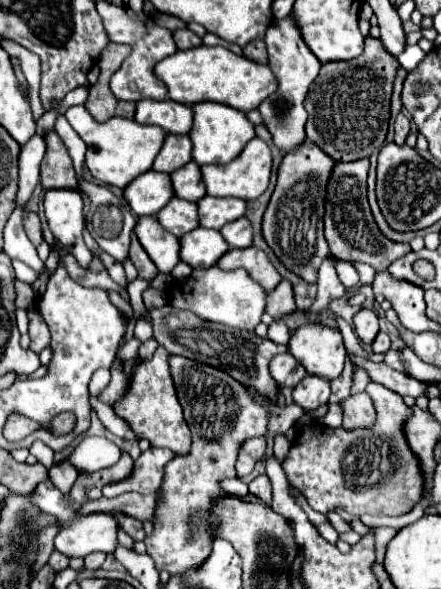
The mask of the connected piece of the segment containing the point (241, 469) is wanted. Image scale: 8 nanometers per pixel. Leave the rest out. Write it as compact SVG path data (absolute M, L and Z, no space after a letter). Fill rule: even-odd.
M263 437L245 441L241 445L239 457L237 457L237 477L249 475L253 471L253 465L263 457L263 453L265 453L265 439Z

